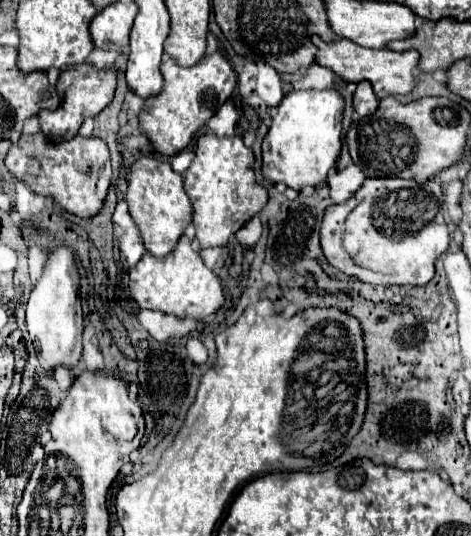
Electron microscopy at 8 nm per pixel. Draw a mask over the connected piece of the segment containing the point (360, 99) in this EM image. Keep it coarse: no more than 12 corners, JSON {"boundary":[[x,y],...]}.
{"boundary":[[359,81],[353,109],[359,117],[375,113],[379,99],[369,81]]}

